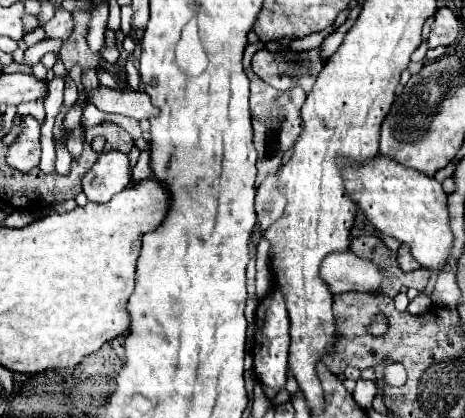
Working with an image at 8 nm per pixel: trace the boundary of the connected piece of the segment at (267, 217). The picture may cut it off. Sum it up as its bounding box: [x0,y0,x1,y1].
[252,175,286,245]

